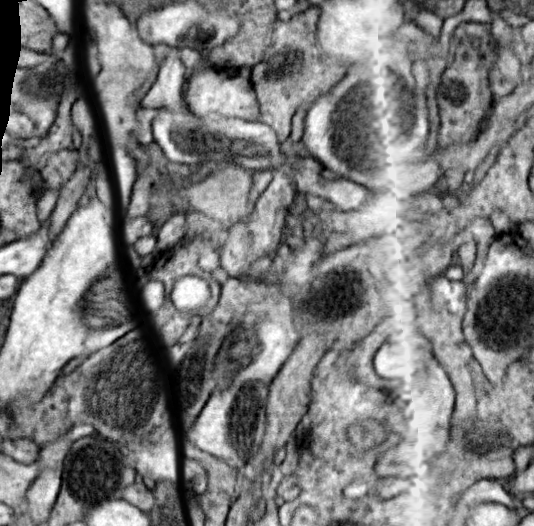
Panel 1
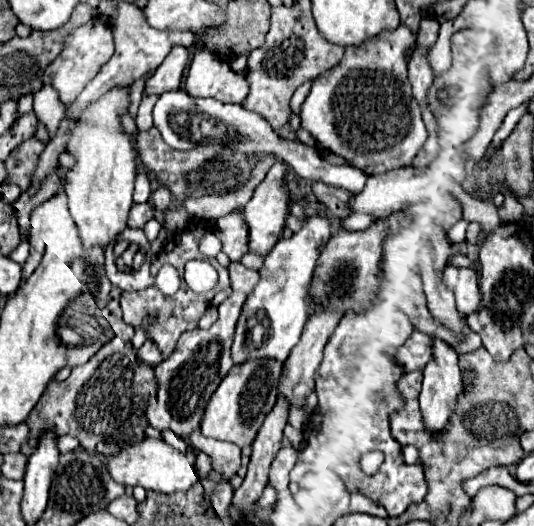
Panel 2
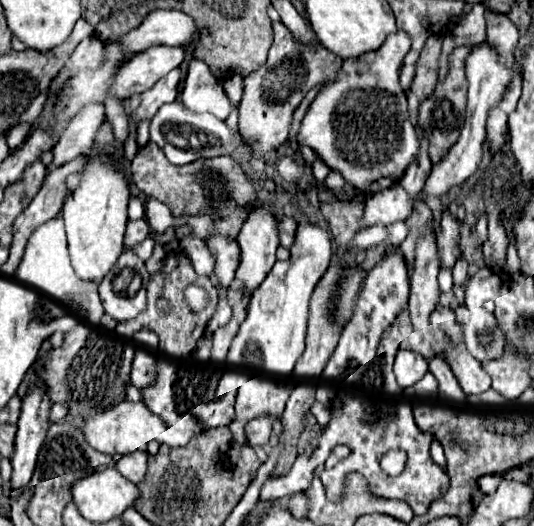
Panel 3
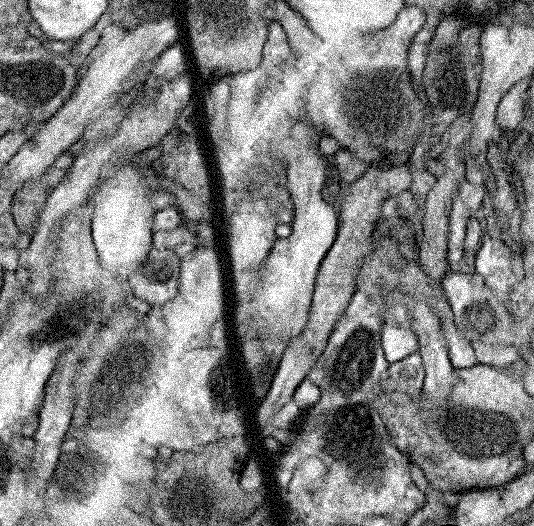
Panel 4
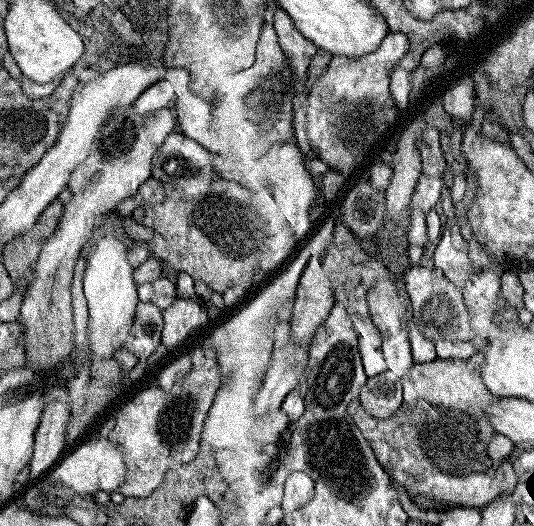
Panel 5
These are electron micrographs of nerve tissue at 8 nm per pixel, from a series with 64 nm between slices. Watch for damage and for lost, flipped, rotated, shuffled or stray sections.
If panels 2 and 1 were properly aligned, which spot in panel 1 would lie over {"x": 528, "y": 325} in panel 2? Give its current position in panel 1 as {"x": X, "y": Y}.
{"x": 523, "y": 338}

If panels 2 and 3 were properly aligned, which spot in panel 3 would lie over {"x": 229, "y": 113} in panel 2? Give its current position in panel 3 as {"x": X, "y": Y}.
{"x": 227, "y": 129}

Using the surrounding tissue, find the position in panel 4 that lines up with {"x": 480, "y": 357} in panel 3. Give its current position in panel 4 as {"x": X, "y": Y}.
{"x": 470, "y": 332}

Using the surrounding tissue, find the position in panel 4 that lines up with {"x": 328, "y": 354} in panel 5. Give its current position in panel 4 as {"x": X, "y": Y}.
{"x": 347, "y": 340}

